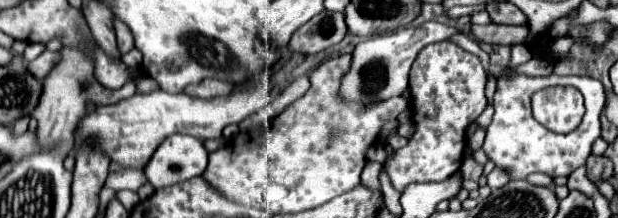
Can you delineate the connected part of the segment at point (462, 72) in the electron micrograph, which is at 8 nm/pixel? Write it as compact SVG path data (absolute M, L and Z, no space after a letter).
M451 41L427 45L419 53L409 77L417 131L407 147L393 151L383 163L391 185L399 193L411 183L437 183L459 171L463 163L465 129L469 121L475 121L487 107L485 81L487 73L481 59Z

